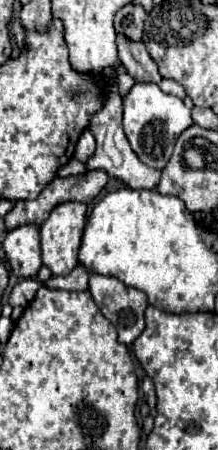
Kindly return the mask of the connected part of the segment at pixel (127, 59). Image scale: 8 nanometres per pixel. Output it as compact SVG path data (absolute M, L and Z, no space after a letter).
M117 33L117 51L119 61L125 65L127 73L135 79L135 83L159 83L161 75L157 71L157 63L147 53L145 43L135 43L125 35Z

